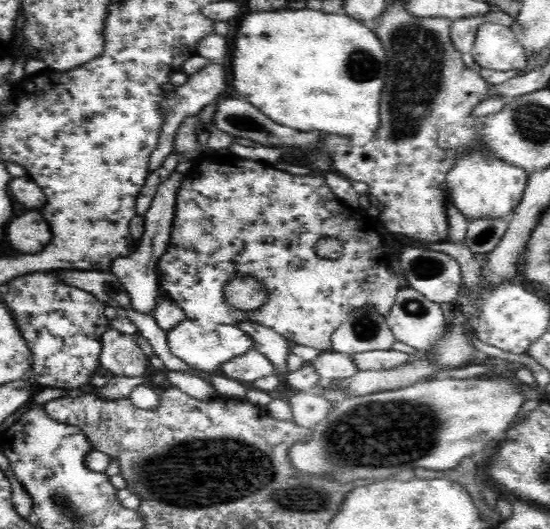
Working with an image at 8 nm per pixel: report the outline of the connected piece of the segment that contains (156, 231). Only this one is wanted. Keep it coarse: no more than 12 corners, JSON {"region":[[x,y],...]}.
{"region":[[174,171],[143,216],[137,249],[112,273],[131,308],[152,314],[163,297],[158,260],[168,248],[178,187]]}

